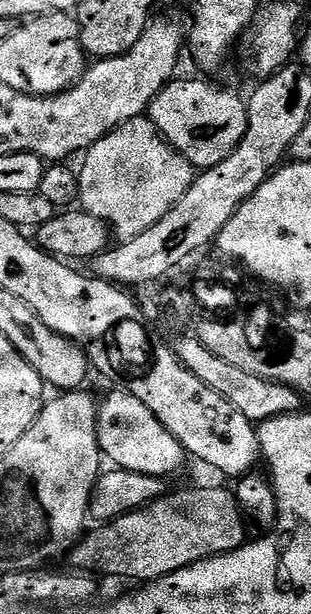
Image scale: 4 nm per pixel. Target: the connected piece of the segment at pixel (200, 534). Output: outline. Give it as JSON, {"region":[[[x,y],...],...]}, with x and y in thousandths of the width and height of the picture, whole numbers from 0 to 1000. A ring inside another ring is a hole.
{"region":[[[659,792],[650,798],[569,798],[534,803],[524,811],[502,811],[476,824],[450,824],[441,831],[408,834],[395,840],[367,844],[360,850],[334,853],[312,853],[299,858],[238,888],[235,894],[219,897],[215,910],[238,930],[296,935],[302,938],[328,938],[341,935],[350,941],[418,941],[421,946],[441,948],[428,951],[476,951],[511,946],[524,938],[537,938],[550,932],[576,932],[605,922],[624,922],[630,915],[646,915],[656,909],[685,909],[695,902],[727,902],[746,896],[765,896],[768,891],[785,889],[794,881],[788,871],[788,857],[794,858],[794,845],[778,837],[772,826],[762,821],[762,811],[746,796],[720,798],[711,792]]]}

